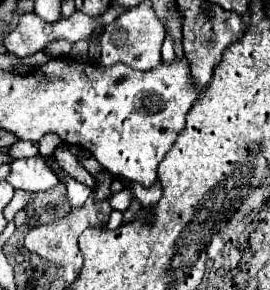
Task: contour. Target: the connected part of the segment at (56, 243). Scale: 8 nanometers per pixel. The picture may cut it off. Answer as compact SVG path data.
M94 194L86 200L86 204L78 210L72 210L68 216L64 218L58 218L50 224L42 224L42 226L36 226L32 228L28 234L26 234L26 240L24 240L24 248L28 248L30 252L58 264L58 266L70 266L74 268L74 272L78 274L82 270L82 254L80 254L80 248L78 248L78 236L86 230L86 228L106 228L108 224L108 218L110 218L110 204L108 200L102 200L102 202L96 202L94 200Z

